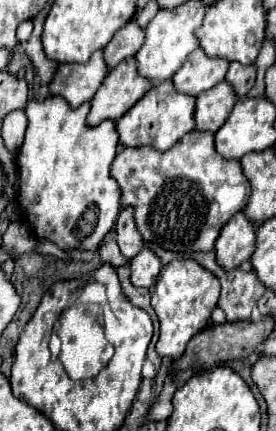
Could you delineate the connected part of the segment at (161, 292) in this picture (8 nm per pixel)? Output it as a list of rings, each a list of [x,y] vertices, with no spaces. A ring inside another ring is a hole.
[[[177,259],[161,269],[157,283],[149,291],[151,307],[155,309],[161,323],[157,353],[175,361],[183,355],[189,339],[209,325],[209,317],[219,299],[219,281],[215,279],[215,275],[203,271],[203,267],[199,267],[199,263],[195,263],[193,259]]]

